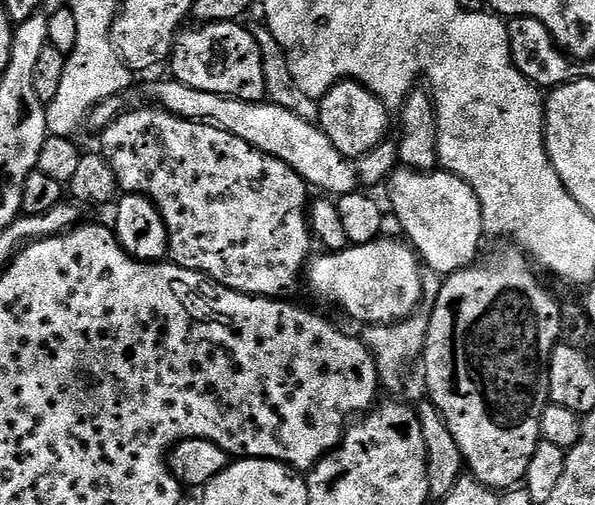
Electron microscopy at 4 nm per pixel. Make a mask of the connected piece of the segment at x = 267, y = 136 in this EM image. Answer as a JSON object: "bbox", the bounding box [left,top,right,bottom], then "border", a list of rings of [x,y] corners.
{"bbox":[148,78,357,198],"border":[[[174,78],[167,79],[148,88],[148,96],[152,99],[149,101],[155,102],[165,112],[183,120],[199,120],[202,124],[214,124],[222,130],[232,132],[242,138],[242,142],[250,142],[250,146],[286,162],[303,178],[305,184],[313,189],[321,188],[324,191],[321,193],[329,197],[339,198],[357,191],[355,163],[336,149],[334,142],[326,138],[319,124],[306,122],[306,118],[298,118],[297,114],[271,102],[246,102],[233,96],[194,90],[194,86],[186,86]]]}

